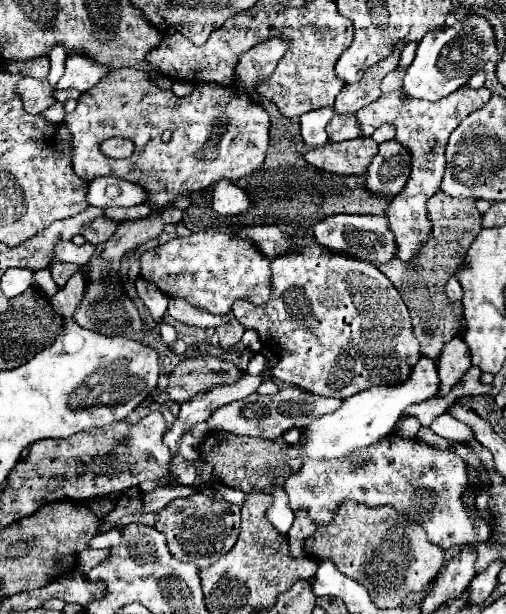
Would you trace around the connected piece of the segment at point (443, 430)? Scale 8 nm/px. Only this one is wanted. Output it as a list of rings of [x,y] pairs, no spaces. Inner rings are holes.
[[[440,414],[432,424],[430,428],[440,434],[440,436],[446,436],[450,440],[466,440],[466,436],[474,438],[470,434],[470,430],[466,428],[466,424],[458,424],[458,420],[454,420],[452,416],[446,416],[446,414]]]

